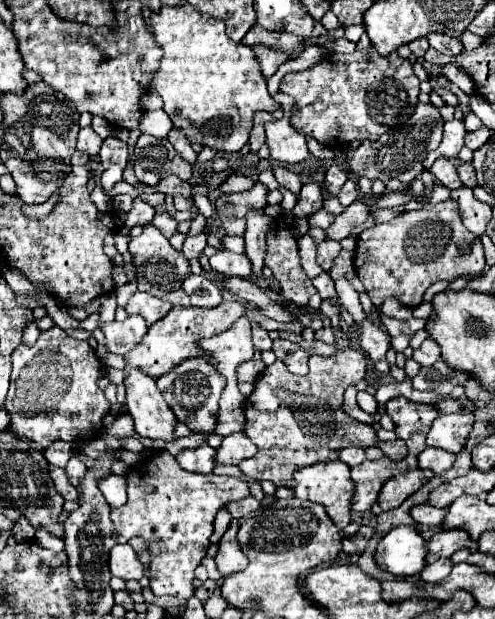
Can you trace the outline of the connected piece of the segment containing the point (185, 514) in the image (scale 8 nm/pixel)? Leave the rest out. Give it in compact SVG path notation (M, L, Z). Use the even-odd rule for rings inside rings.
M160 451L140 467L128 469L128 503L120 509L112 509L116 541L128 541L134 535L148 541L154 553L149 567L152 593L190 599L194 595L194 569L206 557L216 513L226 503L240 501L248 495L248 483L228 475L188 473L168 451Z

